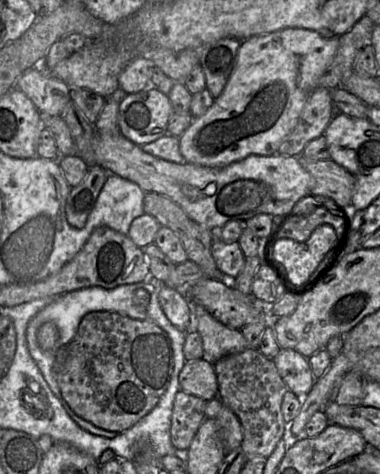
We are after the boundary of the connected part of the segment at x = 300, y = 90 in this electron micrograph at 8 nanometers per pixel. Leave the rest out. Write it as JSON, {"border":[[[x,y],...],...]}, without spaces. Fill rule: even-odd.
{"border":[[[285,28],[241,41],[235,67],[223,92],[207,112],[193,119],[178,137],[179,150],[185,162],[204,167],[224,167],[250,155],[276,154],[281,143],[295,128],[306,102],[333,60],[338,46],[338,37],[325,38],[316,31],[304,28]]]}

